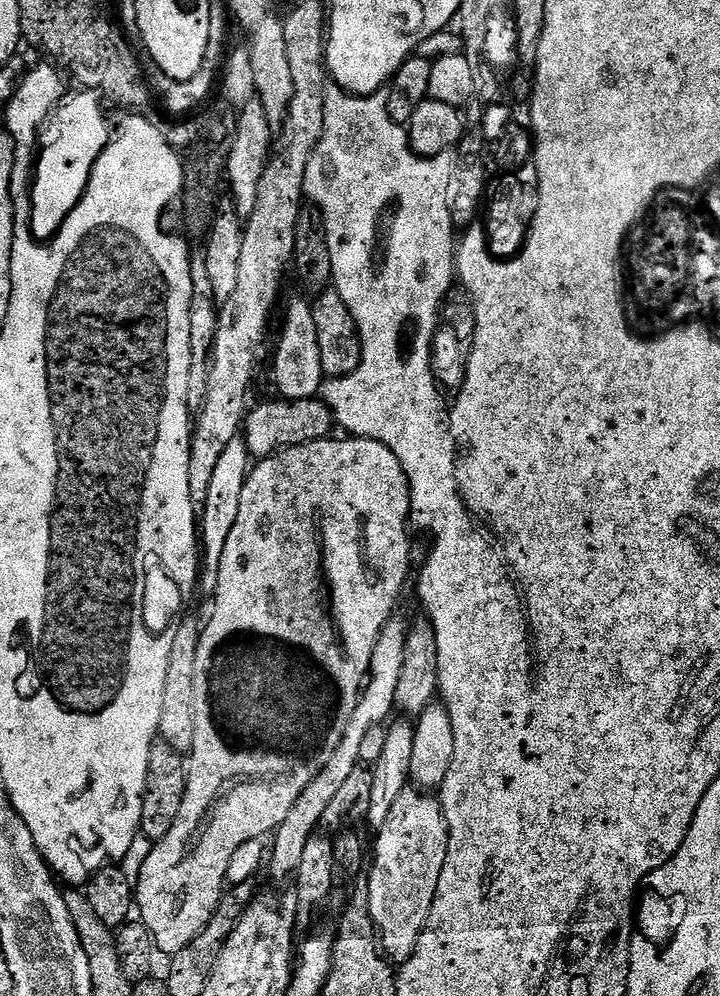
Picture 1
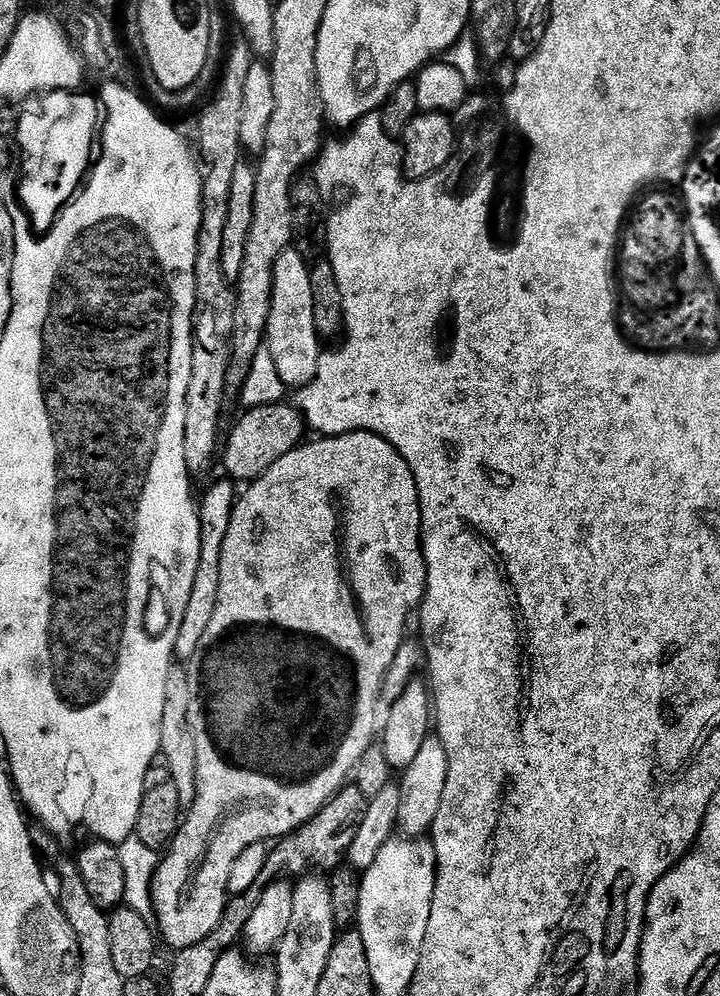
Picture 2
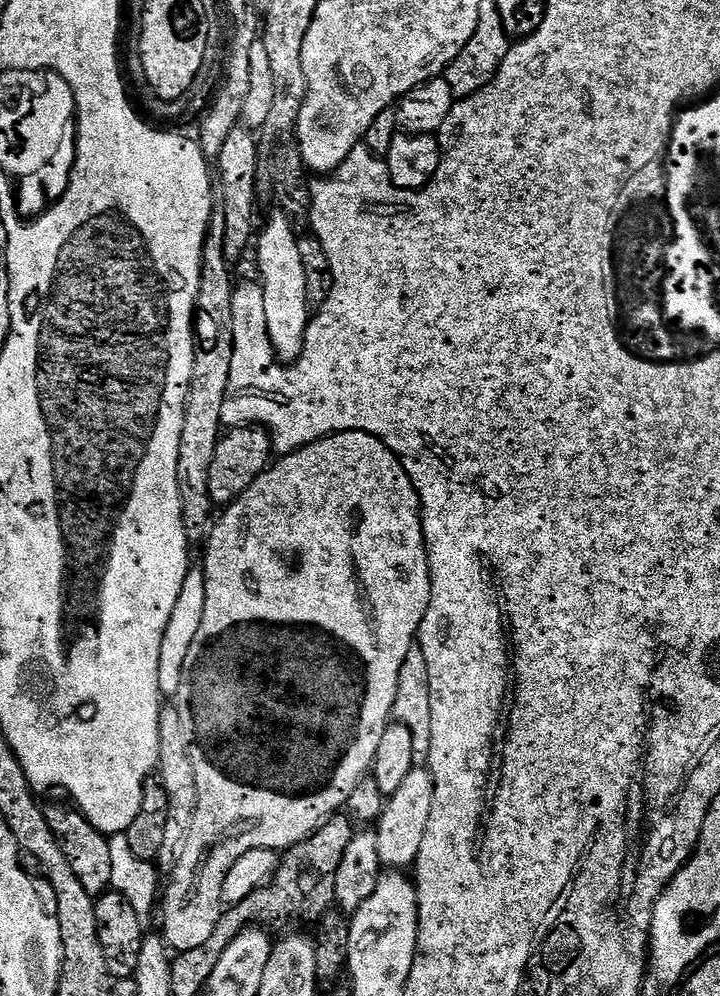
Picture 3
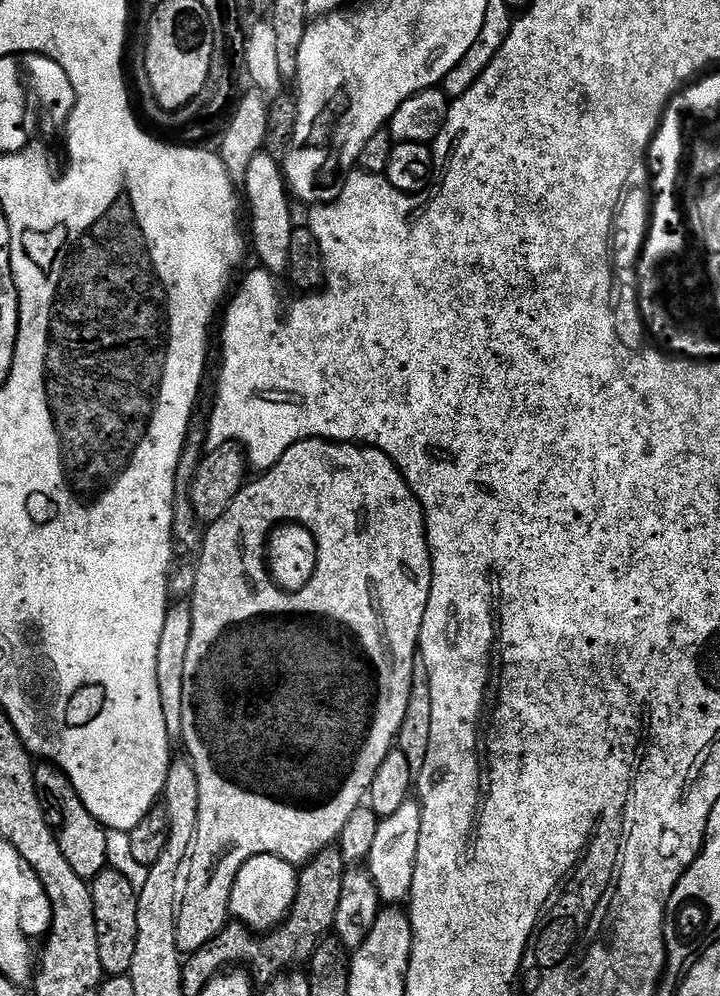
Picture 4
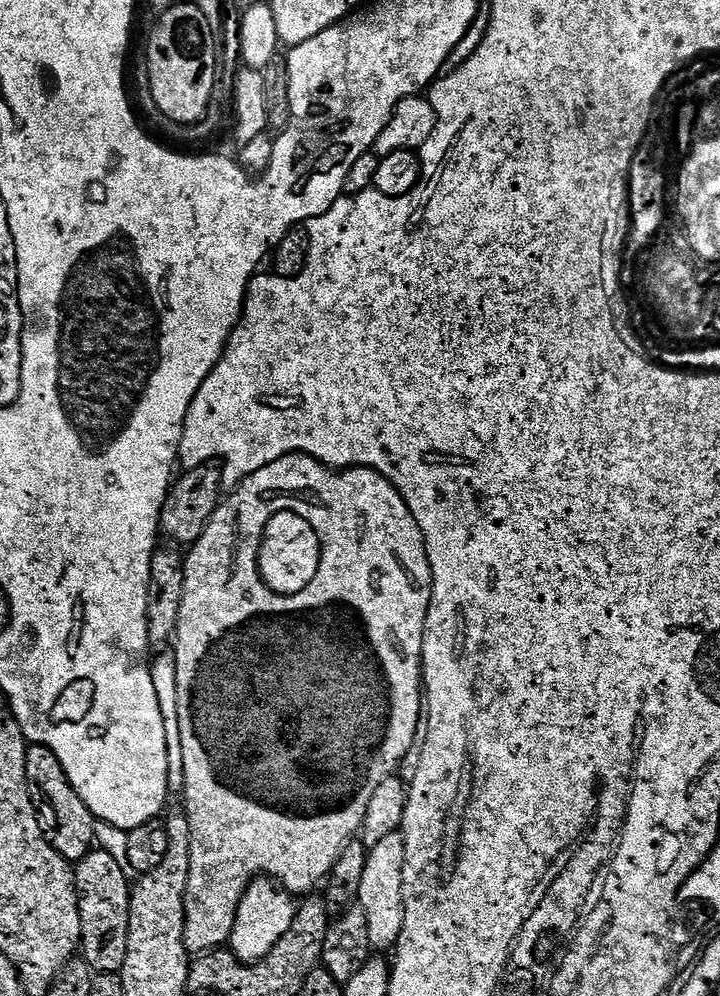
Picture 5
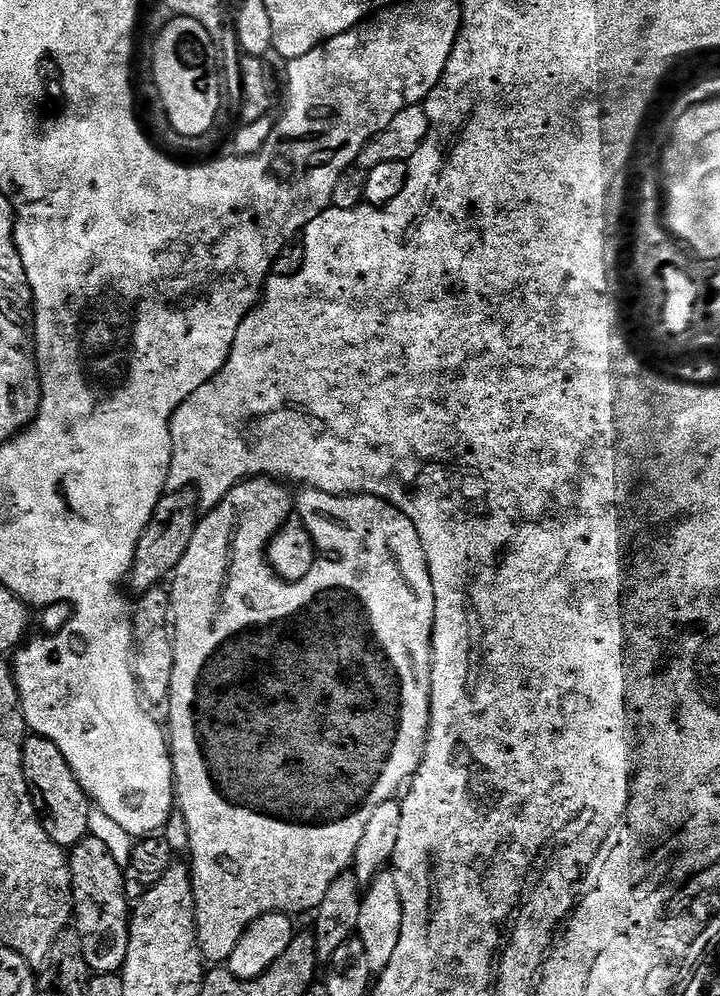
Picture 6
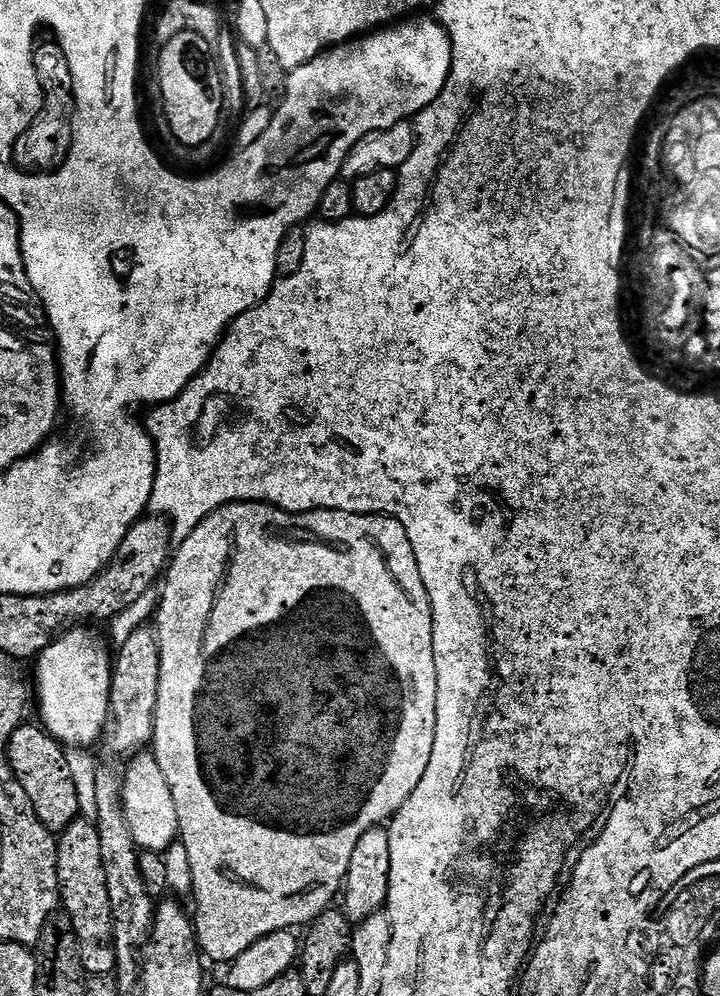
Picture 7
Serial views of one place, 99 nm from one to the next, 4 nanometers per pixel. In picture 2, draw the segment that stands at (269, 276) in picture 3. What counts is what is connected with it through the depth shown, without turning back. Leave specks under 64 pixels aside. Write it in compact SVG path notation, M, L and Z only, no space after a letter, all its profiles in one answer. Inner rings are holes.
M295 247L288 248L280 255L274 266L274 286L270 302L270 318L266 333L266 351L274 358L276 373L285 389L299 390L318 374L318 362L322 351L322 337L316 333L314 326L314 290L312 289L312 270L309 261L297 252Z

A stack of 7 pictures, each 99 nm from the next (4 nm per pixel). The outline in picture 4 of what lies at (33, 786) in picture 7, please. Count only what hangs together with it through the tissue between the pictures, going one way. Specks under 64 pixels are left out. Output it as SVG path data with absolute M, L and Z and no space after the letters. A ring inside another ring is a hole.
M37 763L34 782L38 790L38 798L44 807L44 817L56 834L58 850L62 850L66 863L73 868L74 874L78 874L78 878L89 882L95 880L98 874L102 874L108 868L106 838L109 829L99 824L94 814L90 814L90 810L86 810L82 798L74 790L68 775L55 764Z

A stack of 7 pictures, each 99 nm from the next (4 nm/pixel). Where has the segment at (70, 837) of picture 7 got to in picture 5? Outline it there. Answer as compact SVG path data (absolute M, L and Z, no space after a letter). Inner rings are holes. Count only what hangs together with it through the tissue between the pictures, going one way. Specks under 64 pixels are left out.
M94 850L82 858L75 865L74 871L76 873L76 889L80 895L80 917L82 918L82 938L80 944L82 947L82 960L83 963L87 964L89 969L93 973L97 972L115 972L119 973L120 969L123 968L126 962L126 950L128 949L128 935L130 934L130 898L132 897L132 889L130 887L130 876L129 873L122 870L122 866L118 866L118 862L114 862L114 858L110 858L110 854Z

